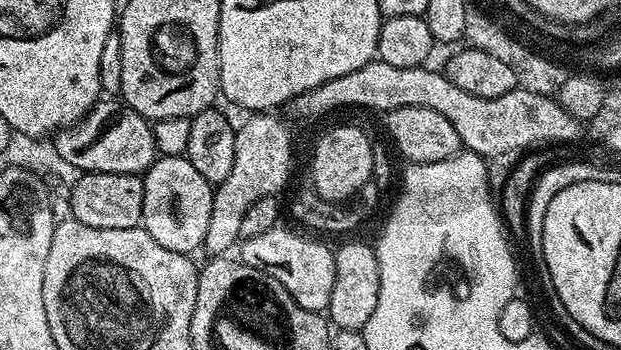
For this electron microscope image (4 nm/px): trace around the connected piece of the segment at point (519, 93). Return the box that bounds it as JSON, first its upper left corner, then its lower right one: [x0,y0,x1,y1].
[289,60,580,159]

